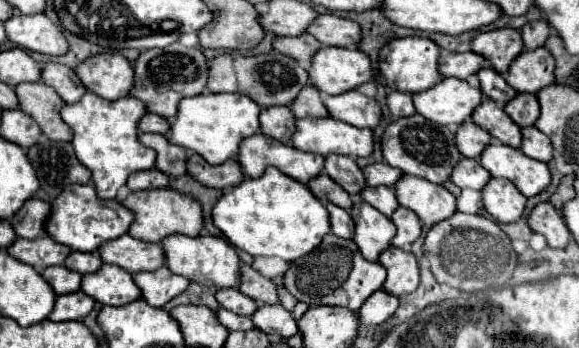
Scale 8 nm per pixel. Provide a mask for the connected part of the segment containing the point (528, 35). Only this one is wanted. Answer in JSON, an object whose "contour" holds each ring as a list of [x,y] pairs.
{"contour":[[[534,21],[534,23],[526,23],[522,27],[522,41],[526,49],[538,49],[546,43],[550,35],[550,25],[546,21]]]}

